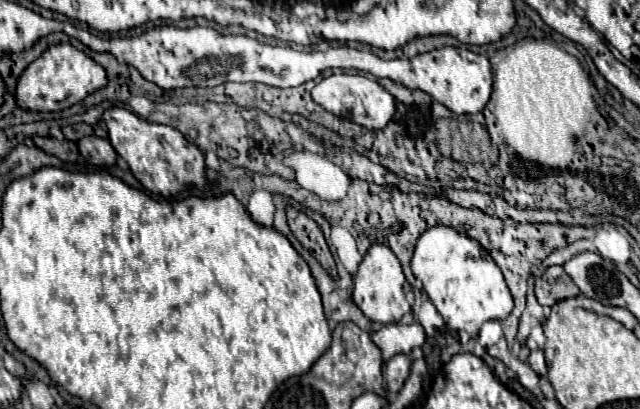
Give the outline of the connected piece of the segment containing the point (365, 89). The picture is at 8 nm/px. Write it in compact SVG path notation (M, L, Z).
M332 74L314 86L312 98L328 112L348 118L368 130L384 128L392 120L396 108L394 96L388 90L384 90L376 80L370 80L362 74Z

